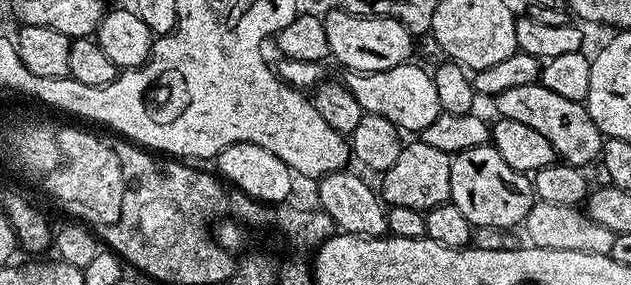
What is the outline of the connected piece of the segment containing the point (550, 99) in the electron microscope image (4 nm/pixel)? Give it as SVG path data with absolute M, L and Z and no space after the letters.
M538 81L530 85L518 85L515 89L506 89L501 95L495 96L494 103L496 103L497 112L495 114L497 116L522 121L522 125L530 125L530 129L538 129L538 133L542 133L548 141L555 145L563 162L584 169L587 168L587 163L592 163L595 159L597 162L601 158L606 139L601 135L598 125L594 125L584 103L566 101L566 97L558 97L558 93L550 93L550 89L546 89Z

